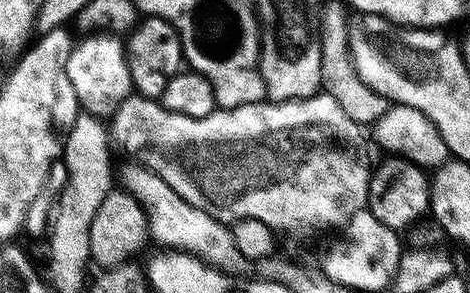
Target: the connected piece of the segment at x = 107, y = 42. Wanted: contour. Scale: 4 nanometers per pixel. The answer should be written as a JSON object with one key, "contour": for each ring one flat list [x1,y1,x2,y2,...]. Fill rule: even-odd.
{"contour":[[93,32,82,42,78,41,67,56,67,80,75,88,77,105,86,115,97,120,109,120,117,109,126,105,130,94,134,93,129,65,125,60,122,39,109,32]]}

